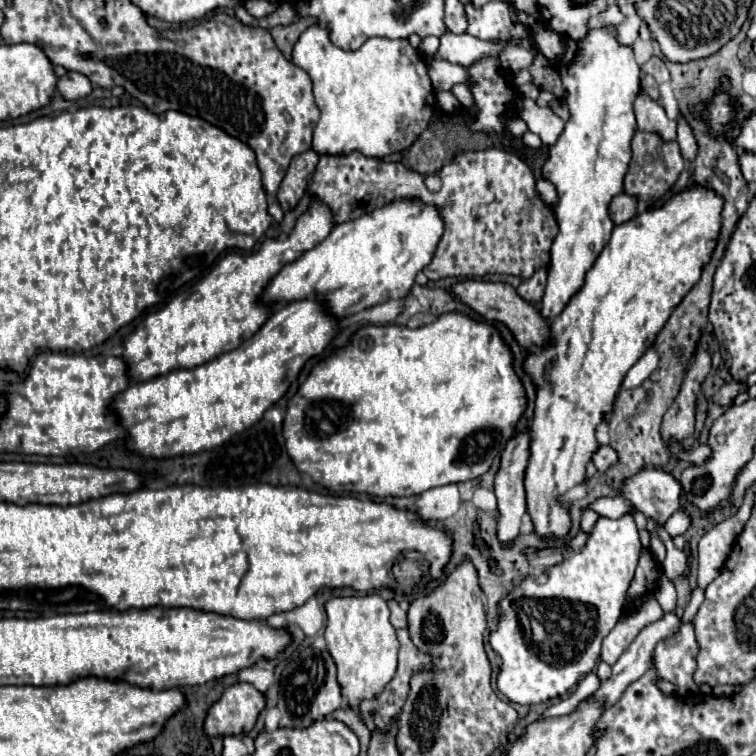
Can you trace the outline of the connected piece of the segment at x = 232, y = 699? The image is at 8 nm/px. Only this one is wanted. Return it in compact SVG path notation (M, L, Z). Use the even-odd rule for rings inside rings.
M234 684L224 690L220 702L210 708L204 730L208 736L248 734L264 708L266 696L262 692L258 692L252 684Z

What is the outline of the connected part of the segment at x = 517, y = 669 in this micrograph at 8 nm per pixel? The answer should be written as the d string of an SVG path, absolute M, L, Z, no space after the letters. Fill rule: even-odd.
M630 514L618 520L600 518L590 532L590 540L580 554L574 554L548 570L548 582L536 584L532 576L524 578L518 586L510 588L510 594L500 602L504 616L498 620L498 630L490 634L490 646L502 658L498 690L516 704L540 704L548 698L558 698L576 686L586 674L590 674L598 660L602 640L622 618L626 592L634 580L634 572L640 560L642 544L638 528Z

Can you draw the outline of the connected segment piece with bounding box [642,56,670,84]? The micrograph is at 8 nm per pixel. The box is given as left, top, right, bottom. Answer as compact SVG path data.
M652 56L652 58L642 66L642 70L644 70L646 74L652 74L658 84L670 80L670 72L668 72L668 68L664 66L664 60L658 58L658 56Z

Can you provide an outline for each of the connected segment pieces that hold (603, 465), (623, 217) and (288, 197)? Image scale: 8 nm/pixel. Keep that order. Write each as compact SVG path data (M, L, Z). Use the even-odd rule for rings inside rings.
M600 446L600 452L596 452L596 460L592 460L592 462L604 474L610 466L614 466L618 462L618 454L610 446Z
M622 192L610 204L610 216L612 216L614 224L624 224L630 218L634 218L636 214L638 214L638 200L634 196L630 196L630 194Z
M312 148L292 158L292 164L290 164L290 168L280 184L280 190L278 190L278 202L284 212L292 210L298 204L298 200L304 196L308 178L316 164L318 164L318 154Z

